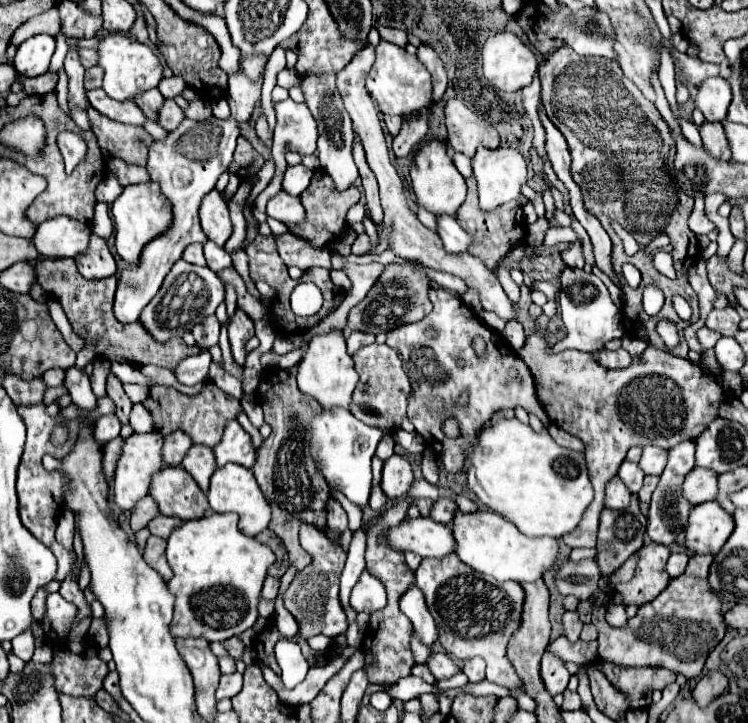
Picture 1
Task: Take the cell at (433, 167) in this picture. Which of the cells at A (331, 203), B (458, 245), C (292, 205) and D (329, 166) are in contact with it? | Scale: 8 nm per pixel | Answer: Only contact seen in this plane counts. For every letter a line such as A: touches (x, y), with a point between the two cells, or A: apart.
A: apart
B: touches (445, 213)
C: apart
D: apart

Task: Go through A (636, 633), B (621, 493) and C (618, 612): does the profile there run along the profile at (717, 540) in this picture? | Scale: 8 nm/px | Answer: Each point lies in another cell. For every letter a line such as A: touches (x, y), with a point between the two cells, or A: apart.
A: touches (702, 554)
B: apart
C: apart

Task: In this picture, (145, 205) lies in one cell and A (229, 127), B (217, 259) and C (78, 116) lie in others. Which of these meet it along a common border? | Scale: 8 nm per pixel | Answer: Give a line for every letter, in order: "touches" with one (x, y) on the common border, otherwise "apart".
A: touches (170, 223)
B: apart
C: apart

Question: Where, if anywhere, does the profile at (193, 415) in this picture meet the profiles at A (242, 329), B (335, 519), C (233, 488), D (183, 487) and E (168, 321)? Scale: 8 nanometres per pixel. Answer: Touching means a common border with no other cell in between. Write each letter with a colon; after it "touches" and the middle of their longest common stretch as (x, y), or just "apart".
A: apart
B: apart
C: apart
D: apart
E: apart

